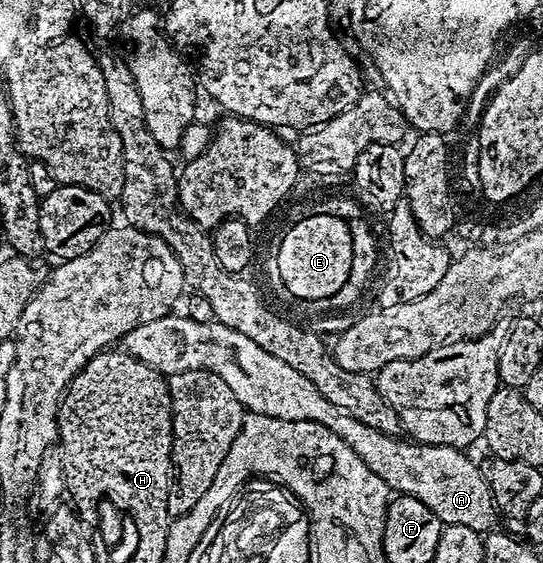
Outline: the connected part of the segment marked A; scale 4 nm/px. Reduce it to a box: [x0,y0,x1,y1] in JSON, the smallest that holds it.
[116,315,498,535]

